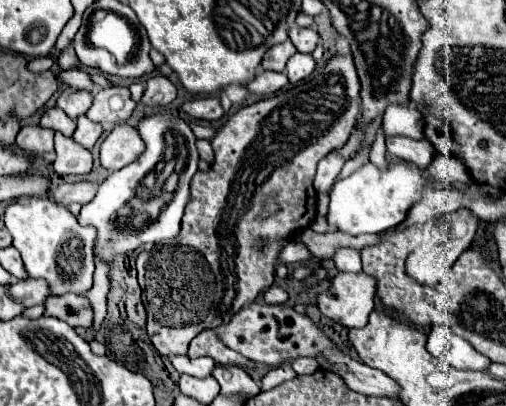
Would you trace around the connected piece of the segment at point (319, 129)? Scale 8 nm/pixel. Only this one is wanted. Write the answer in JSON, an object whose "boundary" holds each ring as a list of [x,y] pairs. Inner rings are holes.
{"boundary":[[[351,52],[345,54],[345,56],[339,56],[335,54],[327,66],[323,68],[323,72],[295,84],[295,88],[287,90],[285,94],[279,94],[275,98],[265,98],[265,100],[259,100],[247,108],[241,108],[237,114],[233,114],[223,126],[221,130],[215,134],[215,138],[211,140],[213,144],[213,150],[215,150],[215,162],[211,166],[209,172],[199,172],[195,178],[193,178],[193,200],[189,202],[189,208],[185,208],[185,214],[183,214],[183,222],[181,222],[181,232],[175,240],[171,240],[171,244],[159,244],[155,248],[151,248],[149,252],[141,252],[137,256],[137,272],[139,272],[139,286],[143,290],[143,304],[145,304],[145,310],[147,310],[147,334],[155,346],[155,350],[161,354],[161,356],[179,356],[179,354],[187,354],[187,348],[189,348],[189,342],[203,330],[207,328],[217,328],[219,324],[225,322],[225,316],[227,316],[227,322],[247,304],[251,304],[265,288],[269,288],[275,280],[275,262],[281,254],[281,250],[285,248],[285,242],[295,234],[295,216],[297,216],[297,224],[311,224],[315,220],[315,214],[317,214],[317,192],[313,188],[313,178],[315,178],[315,170],[317,170],[317,162],[327,156],[331,150],[335,148],[341,148],[345,144],[345,140],[349,138],[355,122],[357,122],[357,114],[359,114],[359,78],[357,78],[357,70],[355,70],[355,64],[353,64],[353,56]],[[273,198],[275,204],[279,206],[279,210],[271,216],[261,216],[261,210],[265,206],[265,202]]]}

